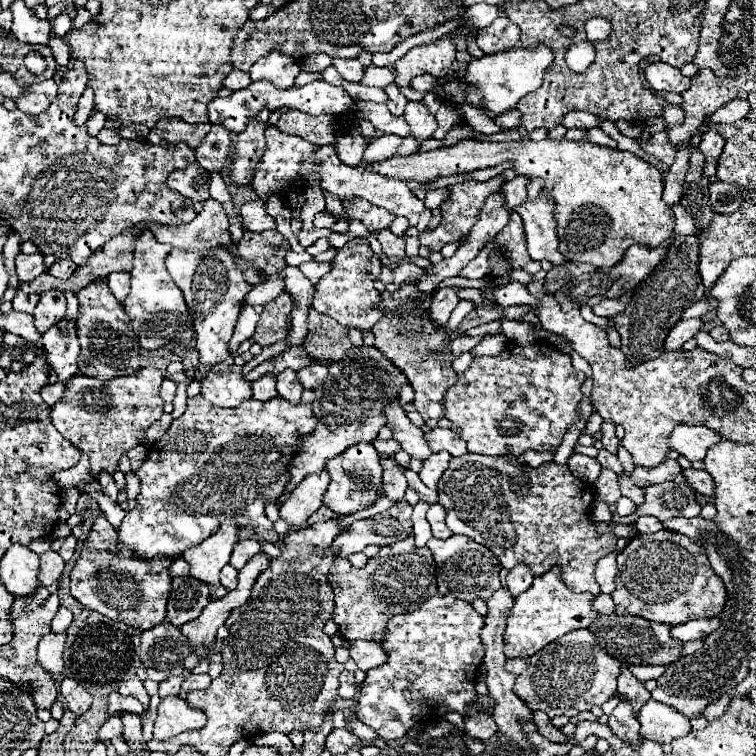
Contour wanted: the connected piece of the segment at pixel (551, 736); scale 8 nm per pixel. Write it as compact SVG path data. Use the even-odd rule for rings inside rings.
M533 712L533 722L537 726L537 732L541 736L545 736L547 740L551 740L551 742L565 742L567 740L567 736L561 730L557 730L543 712Z

